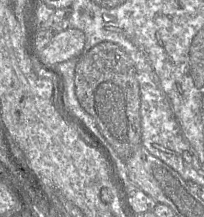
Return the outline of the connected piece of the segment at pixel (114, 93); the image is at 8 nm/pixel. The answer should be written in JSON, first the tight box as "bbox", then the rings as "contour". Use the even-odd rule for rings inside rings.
{"bbox":[74,42,142,162],"contour":[[[101,42],[79,57],[74,83],[80,105],[93,117],[101,135],[125,162],[142,145],[140,90],[133,61],[117,44]]]}

